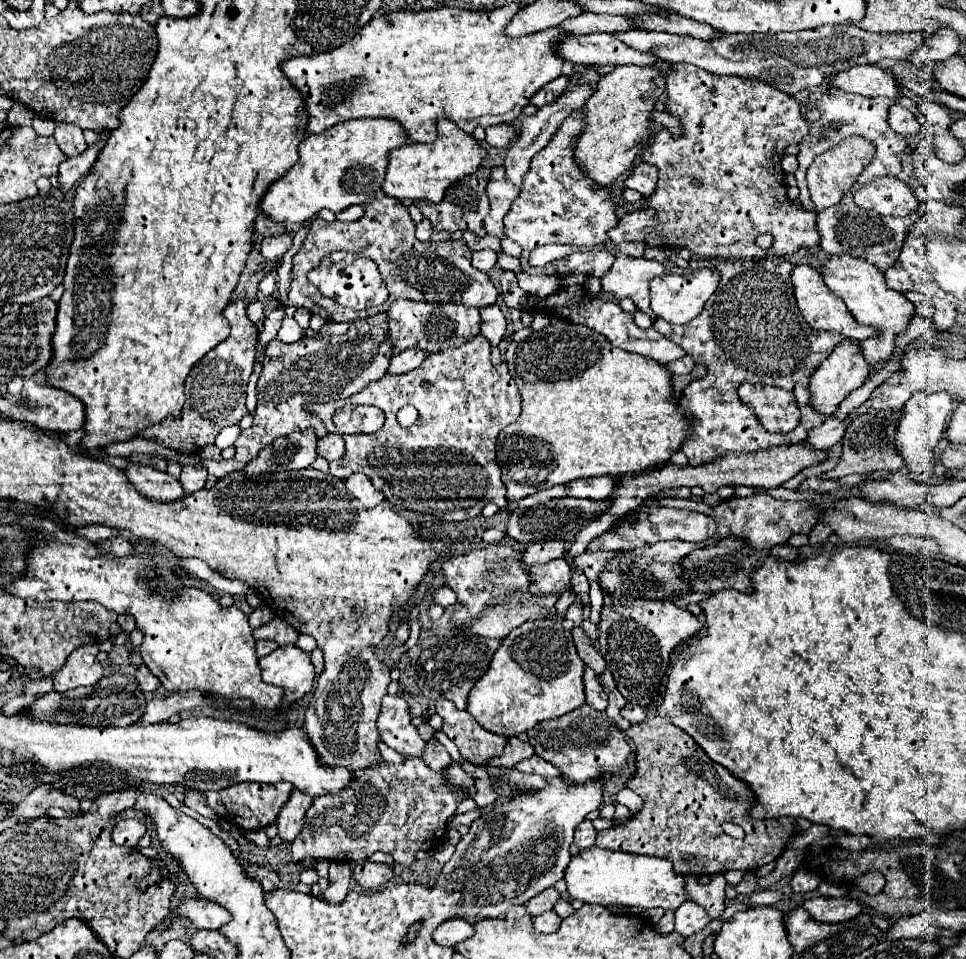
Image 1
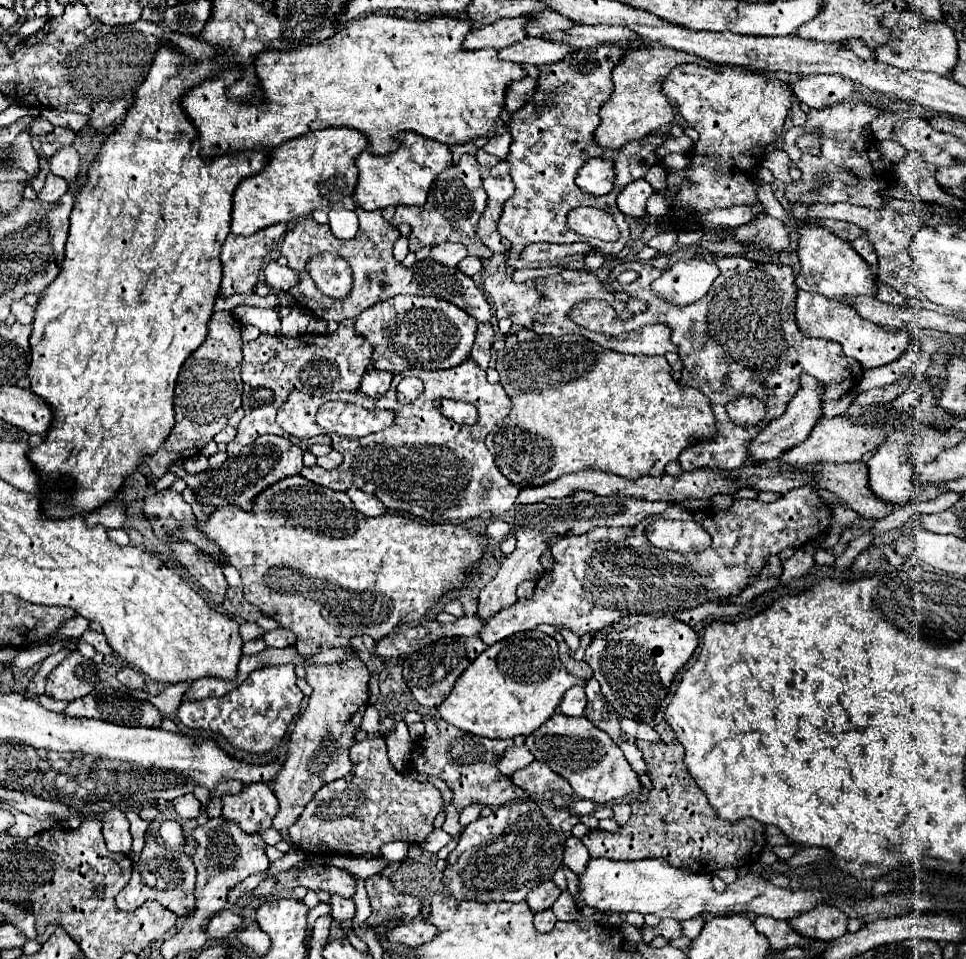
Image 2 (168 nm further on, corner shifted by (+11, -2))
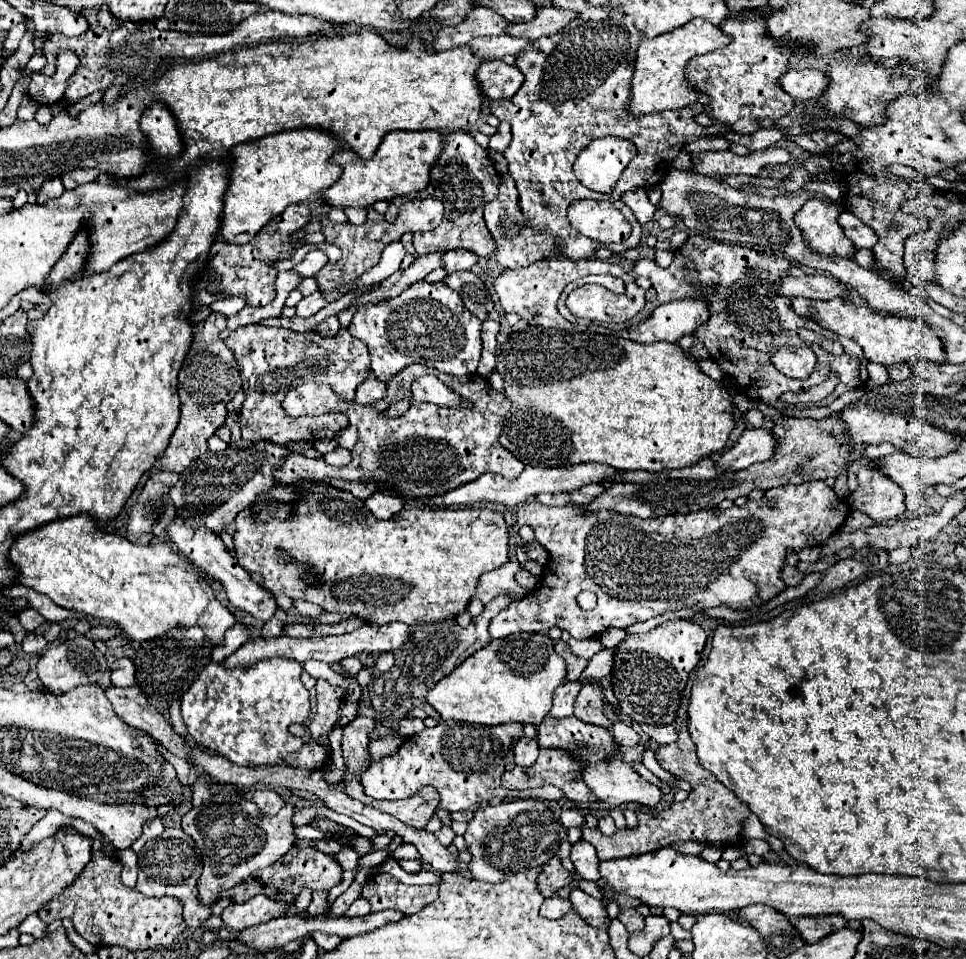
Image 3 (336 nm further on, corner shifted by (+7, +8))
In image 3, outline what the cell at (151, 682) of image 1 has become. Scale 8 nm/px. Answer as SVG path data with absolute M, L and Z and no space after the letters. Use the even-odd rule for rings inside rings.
M122 657L110 667L110 683L114 687L132 687L134 685L134 665L132 659Z

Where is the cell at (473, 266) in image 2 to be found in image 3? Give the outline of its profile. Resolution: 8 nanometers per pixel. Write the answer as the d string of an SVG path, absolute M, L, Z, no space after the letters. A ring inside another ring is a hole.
M446 251L446 253L442 253L442 267L448 273L472 269L476 265L476 261L478 261L478 257L474 253L468 253L468 251Z

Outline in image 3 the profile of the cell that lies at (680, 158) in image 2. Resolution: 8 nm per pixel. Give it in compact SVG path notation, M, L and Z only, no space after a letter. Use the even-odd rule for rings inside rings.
M810 199L794 217L796 225L802 229L808 245L818 253L850 257L854 253L852 241L844 237L838 225L840 207L828 201Z

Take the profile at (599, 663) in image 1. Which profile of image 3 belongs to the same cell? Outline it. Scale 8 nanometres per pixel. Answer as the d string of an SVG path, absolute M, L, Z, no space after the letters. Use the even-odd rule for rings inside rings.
M556 641L554 649L556 649L556 653L566 661L566 679L568 679L568 681L578 681L580 675L582 675L582 671L586 669L586 661L580 659L580 657L576 657L576 655L568 649L568 645L566 645L564 641Z

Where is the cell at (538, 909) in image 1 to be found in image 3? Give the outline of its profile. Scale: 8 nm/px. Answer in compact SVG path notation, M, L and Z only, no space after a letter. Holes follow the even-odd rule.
M552 857L544 867L538 877L538 889L544 897L554 897L558 889L562 889L566 883L574 879L572 873L568 873L558 857Z

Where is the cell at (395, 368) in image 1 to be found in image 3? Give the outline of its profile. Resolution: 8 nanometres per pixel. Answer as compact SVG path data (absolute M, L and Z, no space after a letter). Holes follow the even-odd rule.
M368 379L364 381L364 385L360 385L360 389L356 391L356 403L358 405L372 405L380 399L386 397L386 383L376 381L376 379Z

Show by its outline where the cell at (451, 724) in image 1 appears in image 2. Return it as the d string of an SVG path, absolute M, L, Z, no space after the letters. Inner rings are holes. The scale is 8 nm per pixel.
M424 715L422 721L426 725L426 733L414 743L410 765L414 765L414 769L420 773L444 779L454 791L454 803L458 811L470 803L502 805L508 801L526 799L526 793L520 787L516 787L510 777L504 777L496 769L500 753L504 753L504 749L510 747L512 741L476 737L472 733L460 731L450 723L444 723L444 719L440 719L438 715Z

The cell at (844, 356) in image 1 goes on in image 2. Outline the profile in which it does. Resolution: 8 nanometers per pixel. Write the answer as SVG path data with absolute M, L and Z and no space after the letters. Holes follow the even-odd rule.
M800 377L800 389L796 393L796 397L788 403L784 415L776 421L772 421L764 431L758 433L758 437L752 441L752 451L750 451L750 459L756 461L768 461L768 459L776 459L780 453L784 453L786 449L792 449L794 445L798 445L800 441L804 441L810 431L814 429L814 425L822 419L822 395L826 393L824 385L814 379L814 377Z

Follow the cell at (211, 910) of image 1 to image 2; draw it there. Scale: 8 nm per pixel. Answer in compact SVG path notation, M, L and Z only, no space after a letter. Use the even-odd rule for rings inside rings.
M222 909L208 921L206 933L210 939L222 939L228 937L232 931L238 931L240 927L242 927L242 917L228 909Z

